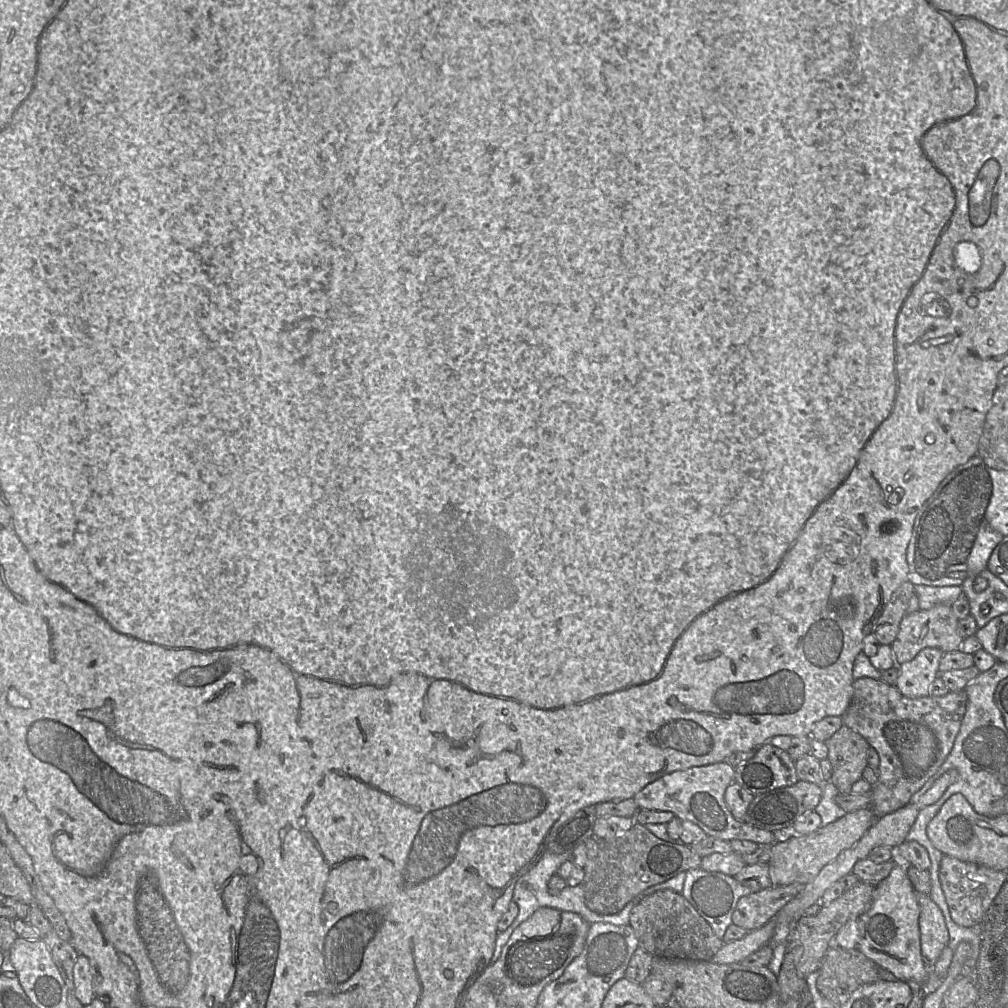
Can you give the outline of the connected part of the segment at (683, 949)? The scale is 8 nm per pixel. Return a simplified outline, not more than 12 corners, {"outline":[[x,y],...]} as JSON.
{"outline":[[683,894],[641,899],[629,924],[657,957],[710,961],[724,944]]}

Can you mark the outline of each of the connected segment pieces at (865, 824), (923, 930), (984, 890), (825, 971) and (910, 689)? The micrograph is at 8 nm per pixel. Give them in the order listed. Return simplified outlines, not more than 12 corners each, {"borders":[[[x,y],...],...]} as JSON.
{"borders":[[[871,807],[772,844],[772,886],[807,884],[873,824]],[[929,894],[920,905],[921,953],[931,969],[949,943],[944,915]],[[944,855],[953,921],[979,925],[1007,871]],[[829,948],[817,988],[840,1006],[859,987],[881,980],[860,951]],[[922,649],[898,666],[895,687],[906,697],[929,696],[943,652]]]}

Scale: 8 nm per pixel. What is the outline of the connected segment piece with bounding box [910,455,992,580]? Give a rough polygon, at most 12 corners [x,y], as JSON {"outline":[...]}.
{"outline":[[975,455],[916,516],[913,571],[966,563],[992,494]]}

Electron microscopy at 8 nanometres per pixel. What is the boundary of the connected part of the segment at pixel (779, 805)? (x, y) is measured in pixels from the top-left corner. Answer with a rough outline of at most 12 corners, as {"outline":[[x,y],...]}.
{"outline":[[799,780],[754,795],[745,822],[771,832],[815,809],[822,786]]}

